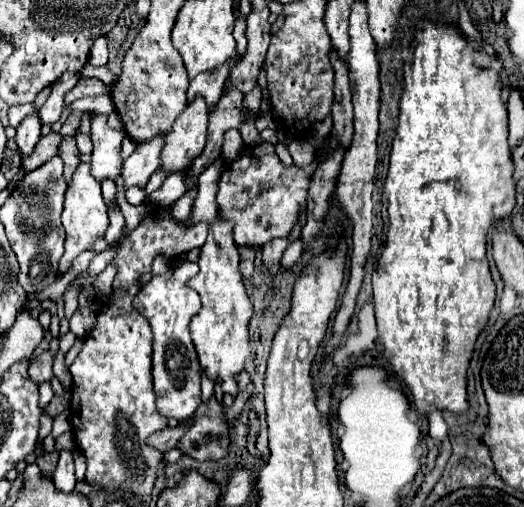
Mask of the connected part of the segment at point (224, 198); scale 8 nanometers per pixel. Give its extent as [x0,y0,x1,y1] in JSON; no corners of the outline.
[216,142,320,246]

